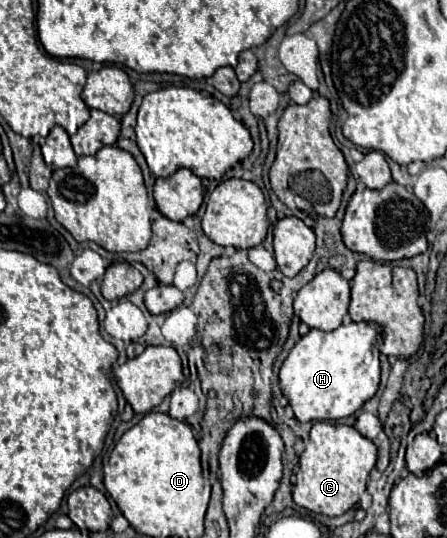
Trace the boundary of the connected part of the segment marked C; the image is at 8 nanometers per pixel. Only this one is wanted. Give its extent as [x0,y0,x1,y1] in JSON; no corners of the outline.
[293,421,377,517]

